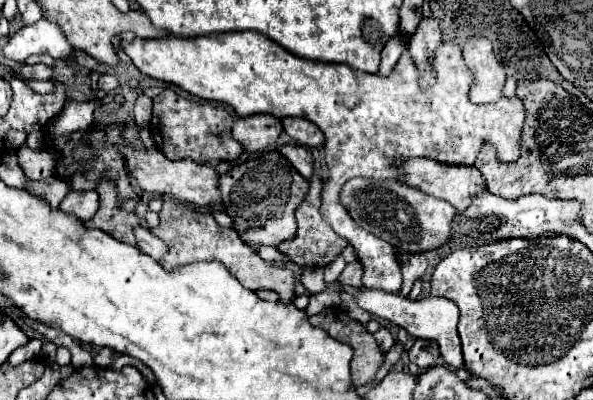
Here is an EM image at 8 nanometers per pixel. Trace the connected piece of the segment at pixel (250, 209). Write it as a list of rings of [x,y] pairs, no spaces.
[[[279,152],[251,156],[219,178],[221,204],[225,214],[233,220],[231,228],[253,248],[253,252],[259,252],[259,246],[279,246],[281,242],[295,238],[295,210],[305,200],[307,190],[309,180],[303,178]]]

